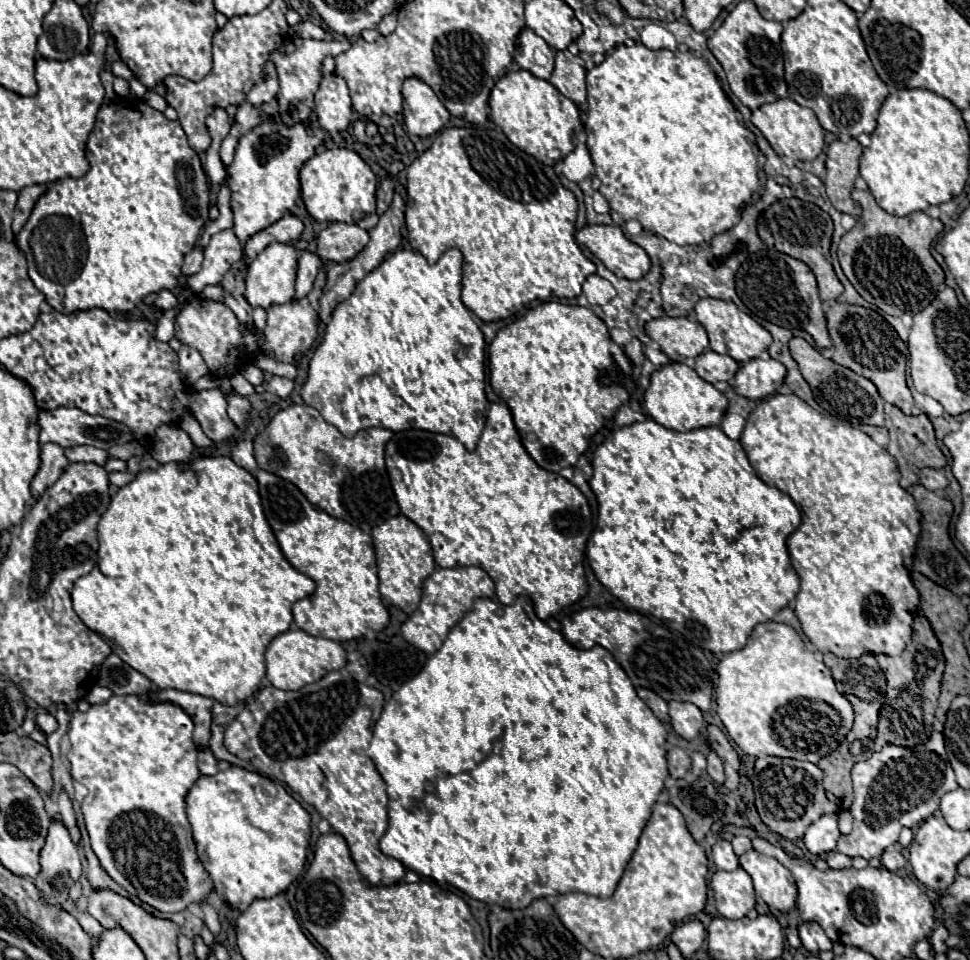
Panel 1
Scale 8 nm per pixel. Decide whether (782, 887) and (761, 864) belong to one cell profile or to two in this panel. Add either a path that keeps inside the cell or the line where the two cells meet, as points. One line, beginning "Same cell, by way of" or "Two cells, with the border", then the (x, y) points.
Same cell, by way of (773, 877)

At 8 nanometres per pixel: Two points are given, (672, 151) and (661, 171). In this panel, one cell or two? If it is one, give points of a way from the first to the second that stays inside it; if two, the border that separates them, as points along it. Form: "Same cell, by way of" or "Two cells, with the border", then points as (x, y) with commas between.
Same cell, by way of (656, 152)

